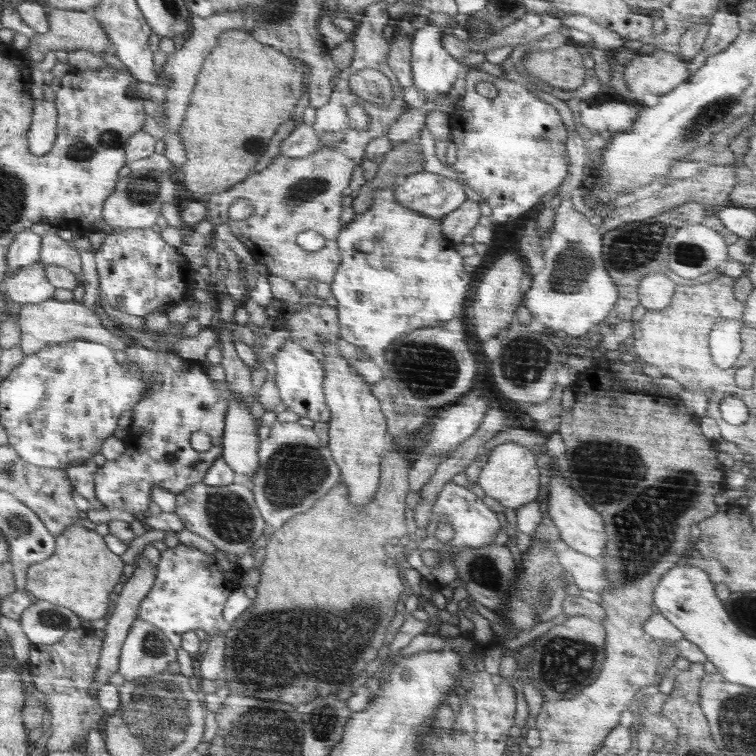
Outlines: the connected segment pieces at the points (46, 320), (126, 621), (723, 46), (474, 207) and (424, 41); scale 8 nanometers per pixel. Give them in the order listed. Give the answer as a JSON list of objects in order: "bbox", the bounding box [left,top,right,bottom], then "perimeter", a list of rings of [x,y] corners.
[{"bbox":[19,298,130,356],"perimeter":[[[54,298],[36,305],[24,305],[20,313],[19,322],[20,327],[22,327],[22,349],[28,356],[38,354],[48,346],[73,342],[79,339],[105,343],[107,346],[118,350],[128,349],[126,339],[130,339],[130,337],[124,334],[124,337],[120,338],[114,332],[110,332],[102,324],[102,320],[100,320],[100,316],[96,314],[94,308],[86,306],[84,302],[83,304],[74,300],[62,302],[62,300]]]},{"bbox":[93,555,160,698],"perimeter":[[[139,555],[139,562],[132,578],[125,584],[123,592],[115,605],[115,609],[110,614],[111,619],[108,620],[108,625],[105,628],[106,638],[104,640],[105,648],[101,654],[100,672],[96,680],[96,686],[93,688],[93,696],[99,698],[100,691],[110,683],[112,676],[121,669],[121,656],[124,650],[125,642],[128,635],[139,617],[143,600],[150,594],[150,591],[157,584],[160,568],[156,563],[153,563],[146,555]]]},{"bbox":[702,10,740,57],"perimeter":[[[717,10],[711,18],[702,51],[707,57],[724,52],[732,45],[740,34],[736,12],[730,10]]]},{"bbox":[443,199,484,242],"perimeter":[[[467,199],[460,208],[443,217],[443,232],[454,239],[454,242],[468,241],[469,232],[478,224],[484,211],[483,205]]]},{"bbox":[411,12,469,102],"perimeter":[[[441,12],[432,13],[424,27],[418,29],[411,37],[413,85],[421,90],[426,102],[434,100],[434,96],[438,96],[440,92],[448,92],[454,80],[458,78],[458,72],[469,67],[468,64],[460,64],[458,60],[454,60],[453,55],[444,47],[444,31],[449,27],[450,19],[450,15]]]}]

